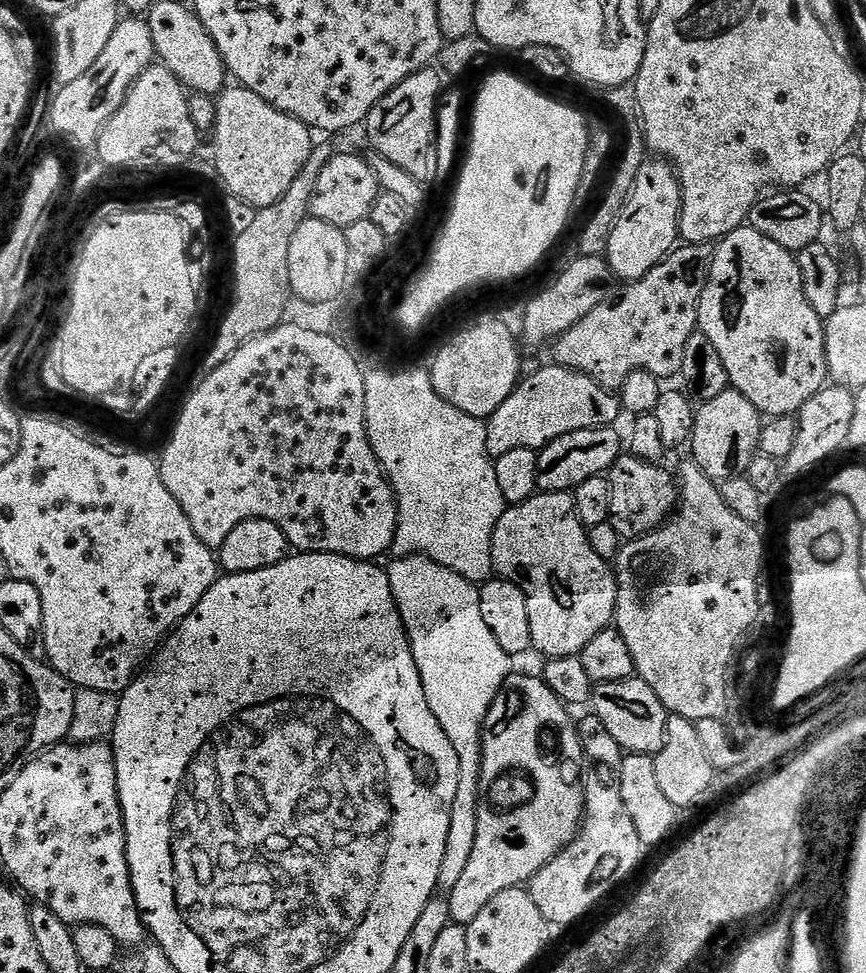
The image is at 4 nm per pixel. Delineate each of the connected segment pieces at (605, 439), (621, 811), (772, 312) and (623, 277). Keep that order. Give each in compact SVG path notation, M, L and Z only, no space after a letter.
M615 427L591 428L590 430L574 430L574 434L562 434L545 448L539 449L536 461L538 462L538 478L536 486L542 492L572 492L586 478L603 476L611 469L615 460L622 455L622 436L616 433Z
M588 714L584 721L579 721L578 727L587 759L600 760L583 781L584 819L580 833L530 881L534 904L553 926L582 919L639 866L640 855L646 852L638 838L638 830L634 830L634 822L630 822L630 814L626 814L626 805L622 803L619 766L625 753L618 742L610 738L606 726L602 726L596 715Z
M750 226L735 228L730 235L719 241L715 248L710 256L708 280L704 284L702 298L700 299L699 331L704 332L706 338L710 338L710 342L714 342L715 348L718 349L718 355L722 357L722 366L726 366L729 385L735 391L741 392L761 414L771 418L773 416L790 416L799 413L800 407L811 396L818 394L820 388L825 387L829 375L828 359L824 349L825 321L818 314L814 314L810 302L806 302L806 294L802 290L802 274L798 274L798 262L795 255L787 252L782 246L778 246L778 242L770 242L770 238L766 238L766 234L758 234L758 230L754 230Z
M663 158L645 159L620 217L612 228L606 259L620 282L642 278L677 247L680 240L680 180L676 169Z

